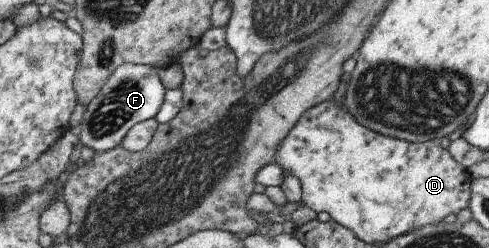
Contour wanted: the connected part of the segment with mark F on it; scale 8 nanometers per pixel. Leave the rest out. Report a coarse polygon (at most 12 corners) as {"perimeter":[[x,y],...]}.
{"perimeter":[[123,63],[85,106],[78,142],[119,146],[166,91],[151,65]]}

